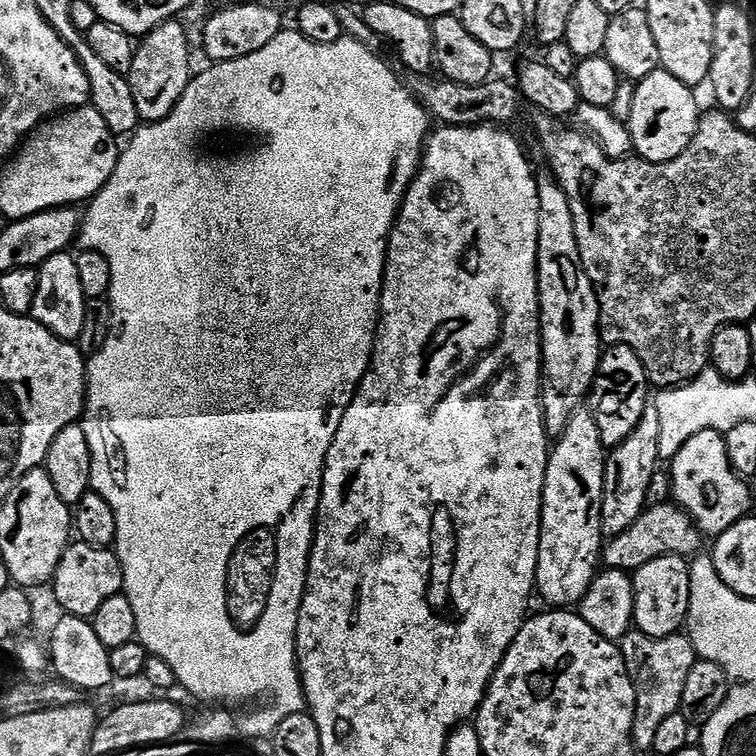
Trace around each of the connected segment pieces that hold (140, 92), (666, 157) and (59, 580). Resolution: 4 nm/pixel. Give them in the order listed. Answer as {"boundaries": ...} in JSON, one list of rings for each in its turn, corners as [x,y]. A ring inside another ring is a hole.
{"boundaries":[[[[175,19],[166,20],[139,41],[134,62],[126,74],[130,90],[134,90],[134,103],[138,106],[141,121],[149,124],[157,124],[169,116],[174,106],[178,106],[194,75],[188,36],[183,26],[176,23],[180,22]]],[[[657,70],[642,78],[635,85],[636,93],[632,96],[632,105],[628,108],[626,125],[635,155],[652,164],[670,162],[690,146],[700,124],[702,108],[696,105],[696,96],[689,85],[678,82],[674,74]]],[[[79,542],[69,543],[62,554],[62,562],[58,562],[58,570],[53,578],[50,591],[56,595],[63,611],[70,615],[91,618],[106,602],[106,598],[121,595],[124,590],[124,571],[120,565],[120,557],[112,548],[95,548]]]]}

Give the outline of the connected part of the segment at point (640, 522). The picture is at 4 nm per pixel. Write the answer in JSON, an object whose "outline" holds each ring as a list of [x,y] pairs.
{"outline":[[[675,503],[659,504],[653,508],[645,507],[644,513],[634,522],[634,526],[630,526],[622,534],[611,537],[605,543],[602,549],[602,564],[605,569],[631,574],[636,569],[646,566],[646,562],[654,562],[654,558],[663,556],[695,557],[701,551],[700,540],[702,541],[702,533],[696,527],[696,523],[688,517],[688,513],[683,508]]]}

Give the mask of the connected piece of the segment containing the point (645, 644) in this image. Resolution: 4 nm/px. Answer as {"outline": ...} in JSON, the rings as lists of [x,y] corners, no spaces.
{"outline":[[[633,630],[624,635],[619,646],[636,691],[632,742],[637,749],[651,750],[658,726],[662,726],[666,718],[679,713],[682,690],[686,690],[686,678],[690,678],[690,670],[696,665],[698,657],[691,640],[684,634],[650,638]]]}

